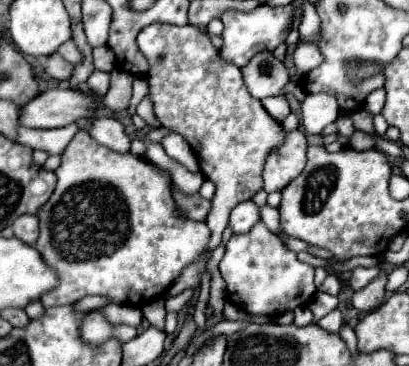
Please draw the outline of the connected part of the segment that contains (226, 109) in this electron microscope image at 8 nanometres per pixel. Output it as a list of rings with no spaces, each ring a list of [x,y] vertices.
[[[155,23],[137,35],[137,45],[151,65],[147,79],[155,117],[163,127],[179,133],[191,145],[197,161],[201,159],[203,175],[215,185],[215,197],[205,221],[211,231],[207,253],[189,263],[163,295],[175,297],[185,289],[199,287],[211,251],[221,243],[221,233],[229,223],[231,209],[255,195],[255,181],[261,181],[265,155],[283,143],[283,131],[263,109],[261,101],[249,95],[241,69],[225,61],[201,29],[193,25],[177,27]]]

